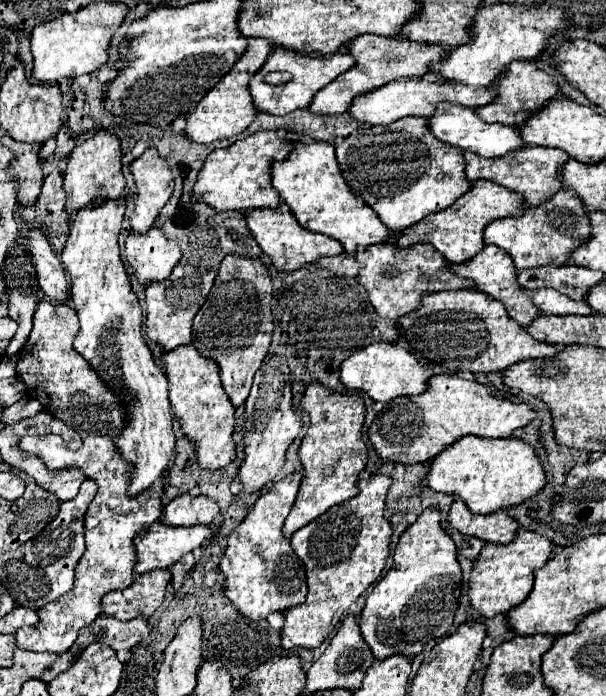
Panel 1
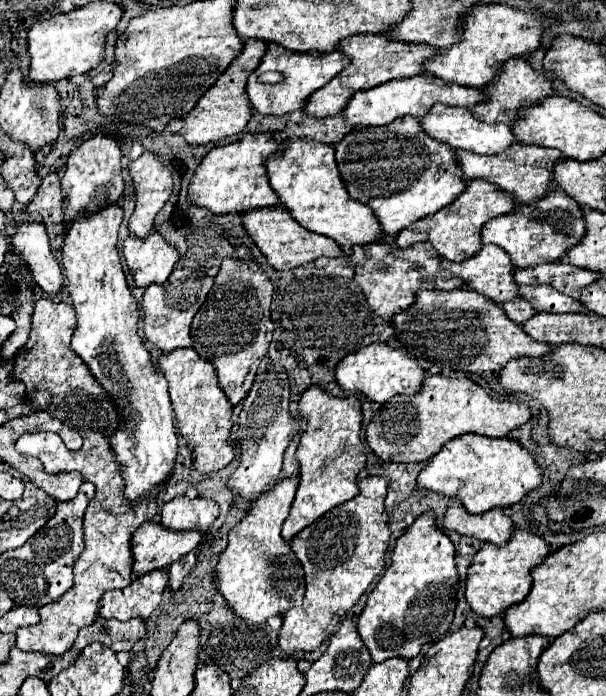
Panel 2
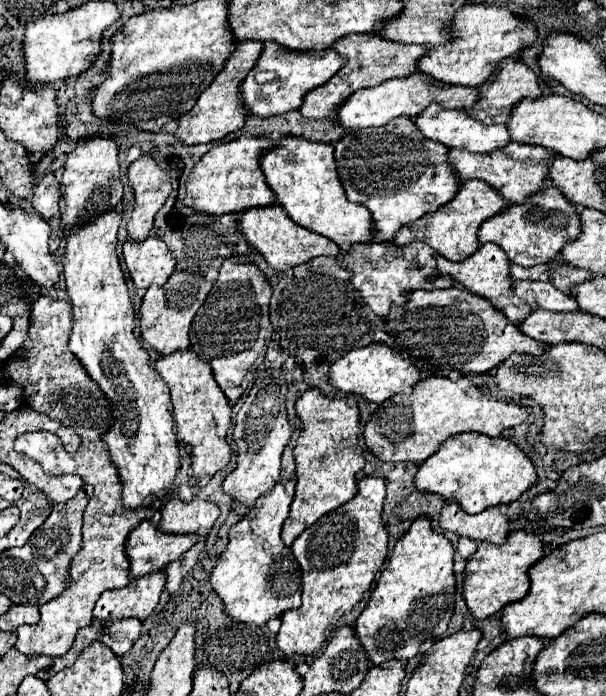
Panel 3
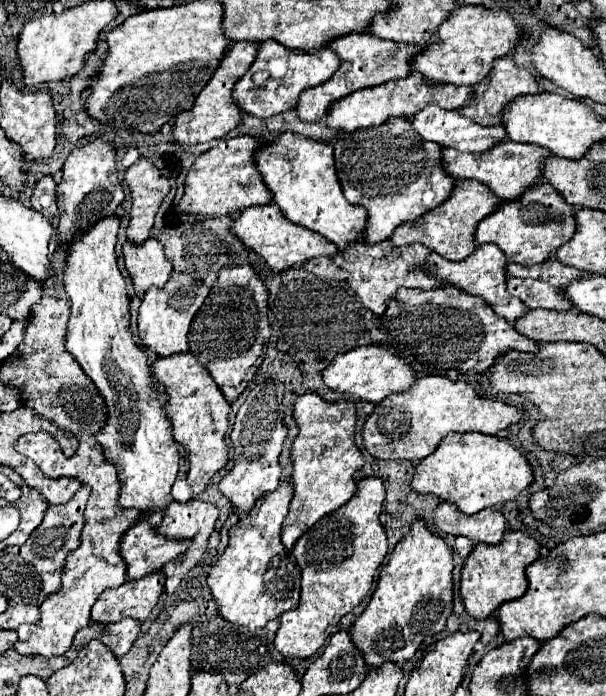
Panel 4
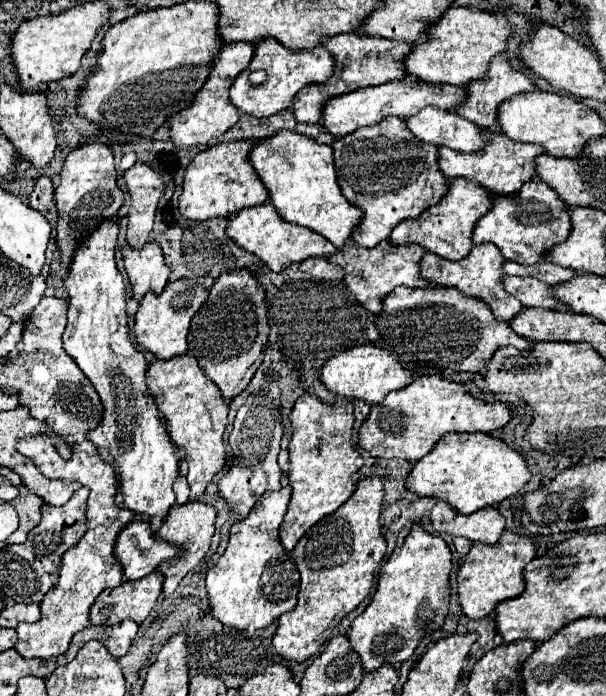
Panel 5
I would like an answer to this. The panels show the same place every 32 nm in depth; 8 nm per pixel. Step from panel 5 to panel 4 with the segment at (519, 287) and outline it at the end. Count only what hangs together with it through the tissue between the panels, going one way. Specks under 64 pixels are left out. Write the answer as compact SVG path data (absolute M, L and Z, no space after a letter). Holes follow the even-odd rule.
M508 278L508 292L512 296L518 296L528 308L546 308L546 310L572 310L572 302L560 294L554 286L550 286L544 280L534 278Z

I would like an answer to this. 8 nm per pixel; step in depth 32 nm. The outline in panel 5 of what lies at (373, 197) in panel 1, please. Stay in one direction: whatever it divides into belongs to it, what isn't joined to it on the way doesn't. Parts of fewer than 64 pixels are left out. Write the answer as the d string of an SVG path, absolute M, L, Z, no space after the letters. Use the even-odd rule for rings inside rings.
M390 116L376 126L358 128L352 134L336 138L332 148L338 184L344 196L364 210L364 218L352 236L364 248L388 240L396 224L436 206L448 190L450 180L438 168L438 146L416 140L402 118Z

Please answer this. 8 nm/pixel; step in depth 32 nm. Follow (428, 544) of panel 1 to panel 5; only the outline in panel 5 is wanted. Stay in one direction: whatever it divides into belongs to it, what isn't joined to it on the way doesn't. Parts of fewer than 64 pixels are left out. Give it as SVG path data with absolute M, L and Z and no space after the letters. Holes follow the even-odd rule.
M414 524L404 542L394 548L382 566L378 588L368 608L352 622L348 632L350 644L360 654L364 670L372 672L388 662L394 666L406 662L424 636L442 628L450 606L450 570L450 546L440 536L432 536L420 524Z

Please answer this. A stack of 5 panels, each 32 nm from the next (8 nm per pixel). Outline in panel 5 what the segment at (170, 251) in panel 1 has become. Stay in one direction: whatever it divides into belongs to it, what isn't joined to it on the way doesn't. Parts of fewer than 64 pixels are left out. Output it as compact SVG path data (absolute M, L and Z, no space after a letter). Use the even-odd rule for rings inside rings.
M150 240L144 248L132 248L126 244L122 248L122 256L136 300L142 300L144 294L150 290L154 290L156 294L164 290L170 268L164 262L160 244L156 244L154 240Z

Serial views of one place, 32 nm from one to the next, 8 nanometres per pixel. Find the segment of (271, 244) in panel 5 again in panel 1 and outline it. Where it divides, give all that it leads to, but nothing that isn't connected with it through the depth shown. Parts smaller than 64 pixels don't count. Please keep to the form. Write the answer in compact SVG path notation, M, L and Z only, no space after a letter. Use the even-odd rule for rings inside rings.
M284 202L278 208L258 208L258 210L248 212L246 222L248 222L248 228L252 230L256 242L264 250L264 254L268 254L272 264L282 272L292 272L292 270L302 268L304 264L316 262L324 256L338 256L344 252L342 244L336 242L336 238L324 236L324 234L314 234L314 232L302 228L298 224L298 220L292 216L292 210Z

